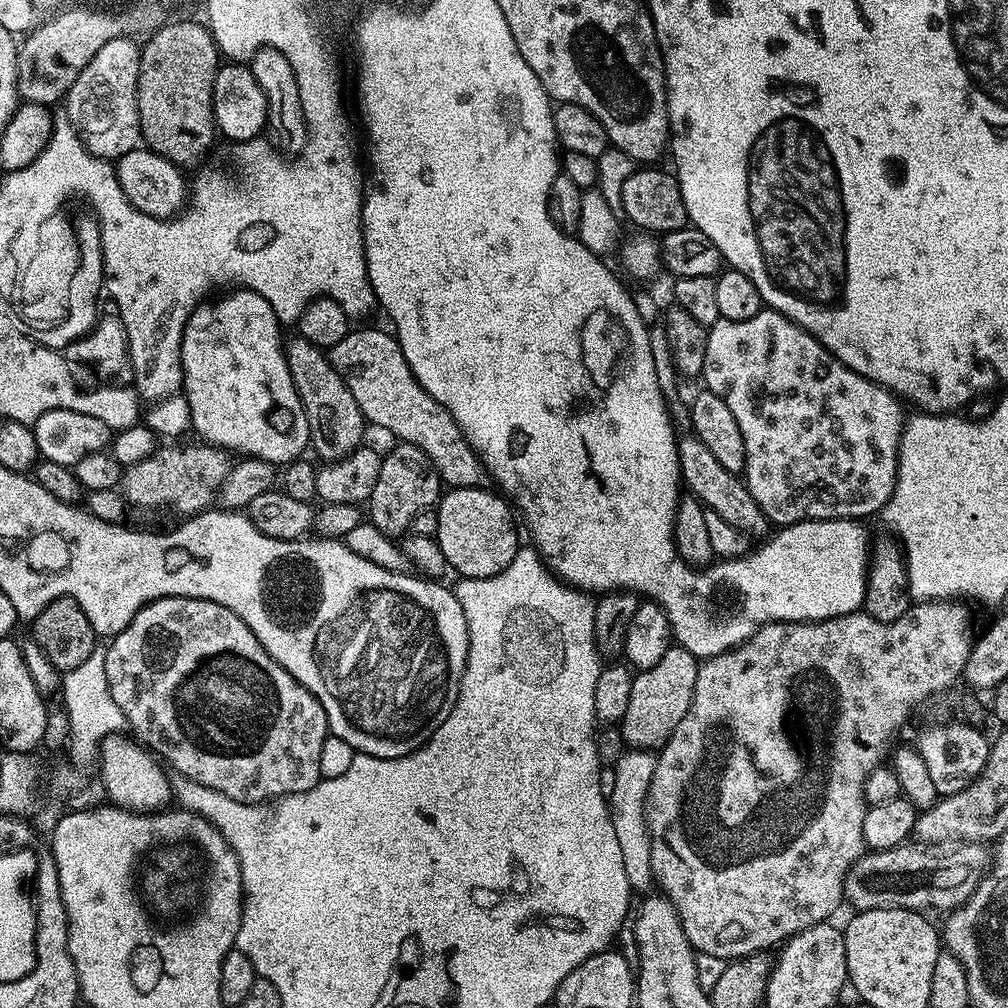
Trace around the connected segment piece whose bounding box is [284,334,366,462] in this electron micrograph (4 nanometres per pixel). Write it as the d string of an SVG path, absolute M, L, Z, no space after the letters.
M296 334L292 341L284 344L284 358L294 390L298 390L298 398L304 407L311 451L316 451L321 461L331 462L349 456L361 447L363 440L360 439L366 429L364 415L358 410L358 402L354 402L354 394L350 394L350 386L346 386L338 370L334 370L328 361L327 351Z

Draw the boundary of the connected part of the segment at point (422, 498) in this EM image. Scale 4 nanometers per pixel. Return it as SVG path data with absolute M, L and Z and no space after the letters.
M403 442L395 446L397 448L383 453L378 482L374 482L374 490L366 501L366 516L371 524L382 530L382 534L400 538L409 531L418 514L435 509L442 495L442 481L430 458L421 448Z

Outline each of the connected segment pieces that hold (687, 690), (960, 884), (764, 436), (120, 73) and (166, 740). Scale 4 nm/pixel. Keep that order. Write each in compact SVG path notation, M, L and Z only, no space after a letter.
M673 646L666 650L666 654L662 654L658 662L654 662L654 666L633 675L630 703L618 725L623 741L629 749L659 750L664 747L670 734L674 734L674 729L678 727L678 722L686 718L686 710L690 710L699 669L698 657L690 654L690 650Z
M905 842L890 850L868 850L850 866L844 878L844 900L856 912L909 908L912 912L951 913L973 896L986 875L984 848L980 842L953 846L927 842Z
M761 310L754 314L754 318L746 318L746 322L719 319L708 328L703 380L703 387L707 391L724 397L726 406L730 406L730 414L734 414L734 422L738 422L738 430L742 430L742 446L746 448L742 479L762 514L773 525L787 526L803 520L860 520L875 512L876 515L883 513L896 485L896 468L900 465L900 436L904 432L906 419L905 405L895 392L862 378L862 374L850 370L840 359L832 356L805 328L800 328L782 313L771 310Z
M118 38L114 42L106 42L94 58L78 74L74 86L70 86L66 97L68 112L66 118L76 127L76 132L80 135L80 141L94 154L103 160L118 161L130 150L141 147L142 137L140 135L140 119L138 118L138 98L136 97L136 87L138 86L138 74L140 73L140 50L141 45L132 38Z
M163 596L149 600L146 606L142 606L126 630L111 637L109 644L112 645L106 648L106 682L110 686L110 694L114 702L118 702L118 710L122 710L130 732L132 728L131 735L144 748L155 753L165 765L168 763L173 773L190 778L202 786L210 786L210 790L218 790L243 804L263 804L295 792L308 792L320 783L319 758L322 757L323 742L330 736L326 714L318 698L314 698L314 694L310 694L310 690L299 684L286 669L278 666L270 654L266 654L258 638L254 638L250 626L246 626L246 622L242 622L234 610L226 610L226 606L218 606L218 602L209 600Z

